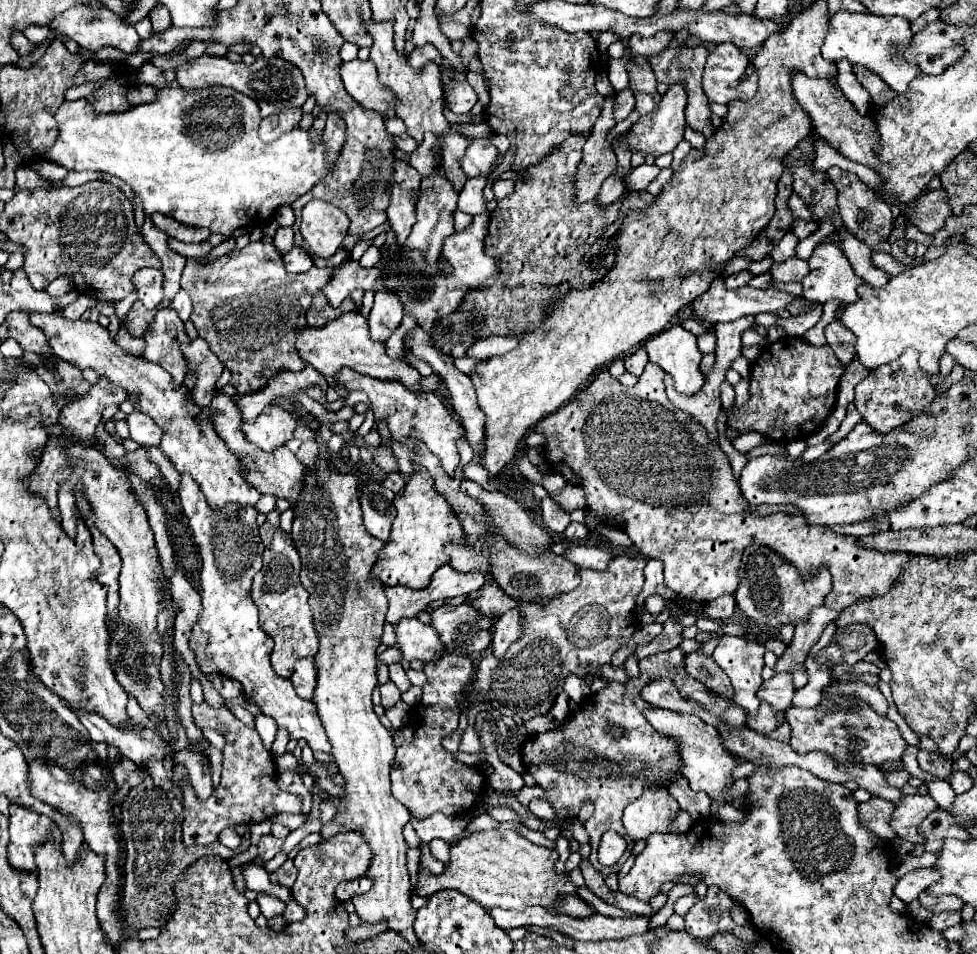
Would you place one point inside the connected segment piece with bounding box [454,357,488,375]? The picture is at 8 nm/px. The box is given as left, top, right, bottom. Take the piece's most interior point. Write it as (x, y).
(465, 364)

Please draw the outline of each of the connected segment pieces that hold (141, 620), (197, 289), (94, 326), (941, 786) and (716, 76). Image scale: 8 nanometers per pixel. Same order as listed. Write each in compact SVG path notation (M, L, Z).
M68 445L68 455L78 459L78 465L70 479L58 491L58 507L62 515L64 531L74 537L76 535L76 499L74 489L78 483L84 485L84 495L90 501L96 517L96 527L110 539L110 543L120 551L122 557L122 571L120 571L120 605L118 605L118 619L114 633L110 637L110 663L118 683L136 697L140 707L148 715L156 715L162 721L162 737L168 737L168 729L164 725L164 709L162 709L162 691L164 685L160 681L160 659L164 653L162 637L156 631L156 615L160 607L160 587L154 583L156 577L162 575L156 547L154 547L154 533L148 527L148 515L144 507L136 501L134 493L130 491L130 483L126 473L114 467L98 449L82 447L82 445Z
M248 243L244 249L234 249L228 255L222 255L214 261L198 261L186 259L186 267L182 271L182 289L188 291L194 311L190 315L198 335L208 341L212 353L220 357L224 367L232 373L230 383L236 387L238 395L248 395L263 389L270 377L278 369L302 369L304 363L296 353L296 337L300 329L306 329L306 311L310 307L310 297L314 291L324 289L328 277L332 277L336 269L312 267L306 273L292 275L286 273L282 259L272 243Z
M28 313L32 325L40 327L48 343L52 345L52 351L80 369L92 367L98 375L108 377L112 383L124 387L128 393L136 393L140 397L140 411L150 415L162 429L164 437L160 443L160 449L172 459L176 469L180 473L188 471L194 481L198 481L202 493L206 495L212 509L220 509L226 503L250 503L254 505L262 495L258 489L246 483L246 479L240 475L242 463L234 457L234 453L226 447L226 443L216 435L212 425L208 421L202 421L200 409L196 409L194 403L186 401L186 389L184 385L174 387L172 377L168 371L164 371L160 365L148 363L142 357L132 357L124 353L108 335L108 329L100 323L92 321L70 321L60 313Z
M937 779L936 781L923 781L923 783L918 787L919 794L926 795L929 793L941 809L948 810L952 806L956 794L948 781Z
M720 43L716 51L708 53L702 87L712 103L728 105L732 101L746 101L756 95L756 73L746 75L750 57L732 43Z

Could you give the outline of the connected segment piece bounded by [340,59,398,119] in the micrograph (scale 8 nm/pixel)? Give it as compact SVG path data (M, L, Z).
M348 61L340 67L340 77L346 91L366 109L378 111L382 117L396 117L396 97L386 85L380 85L376 67L372 61Z

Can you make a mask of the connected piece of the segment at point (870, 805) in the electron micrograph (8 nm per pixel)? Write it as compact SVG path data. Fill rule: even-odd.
M876 797L858 805L860 823L866 829L874 831L878 837L882 837L882 841L890 841L896 837L896 833L892 833L892 825L888 825L888 821L892 819L892 813L894 813L894 805Z

